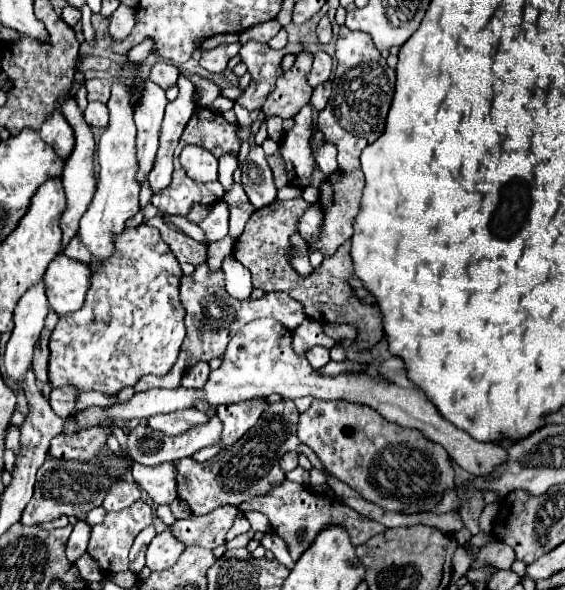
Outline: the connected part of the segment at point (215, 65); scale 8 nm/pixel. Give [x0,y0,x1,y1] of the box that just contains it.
[199,43,241,73]

